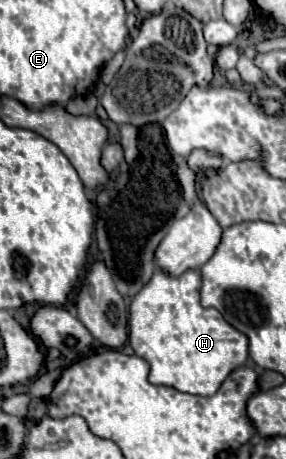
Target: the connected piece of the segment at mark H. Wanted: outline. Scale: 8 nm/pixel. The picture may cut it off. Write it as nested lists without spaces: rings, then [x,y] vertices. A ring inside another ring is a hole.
[[[158,269],[152,279],[132,297],[130,303],[130,345],[134,353],[148,361],[150,377],[154,385],[174,387],[176,391],[190,395],[214,395],[228,373],[248,361],[248,337],[228,325],[218,309],[206,309],[200,305],[200,287],[202,277],[198,269],[184,271],[174,277]]]

